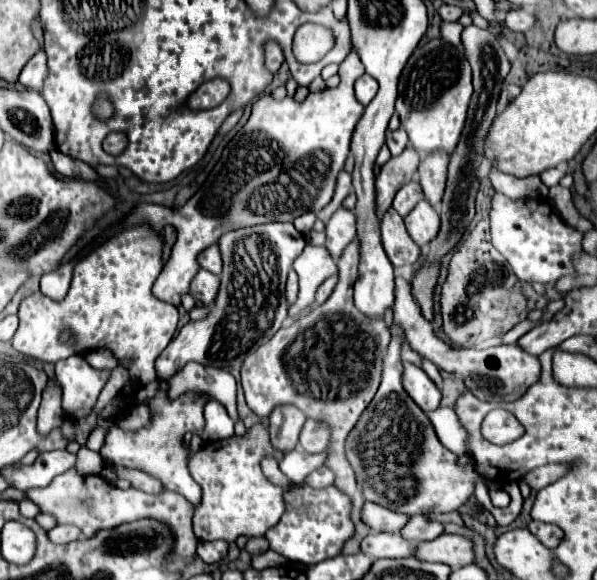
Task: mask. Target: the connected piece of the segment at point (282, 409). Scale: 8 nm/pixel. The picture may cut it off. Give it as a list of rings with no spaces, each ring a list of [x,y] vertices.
[[[277,406],[269,418],[269,436],[275,450],[287,454],[297,446],[305,416],[295,406]]]

